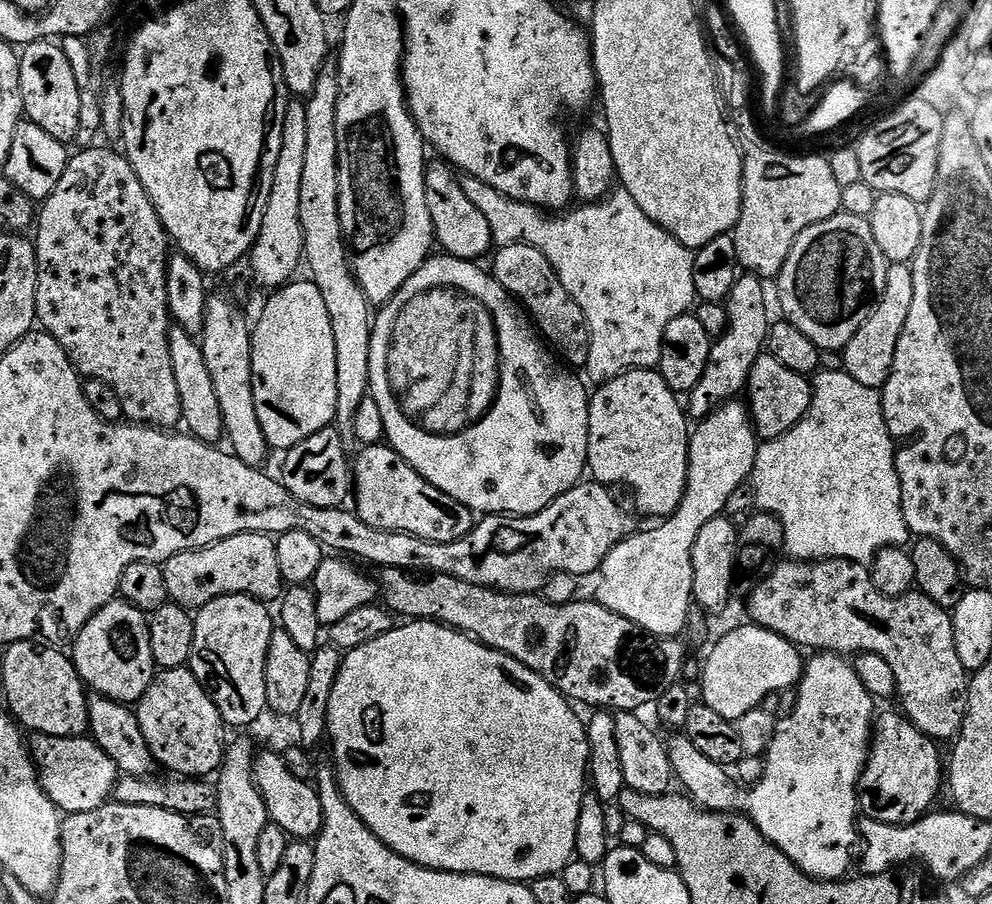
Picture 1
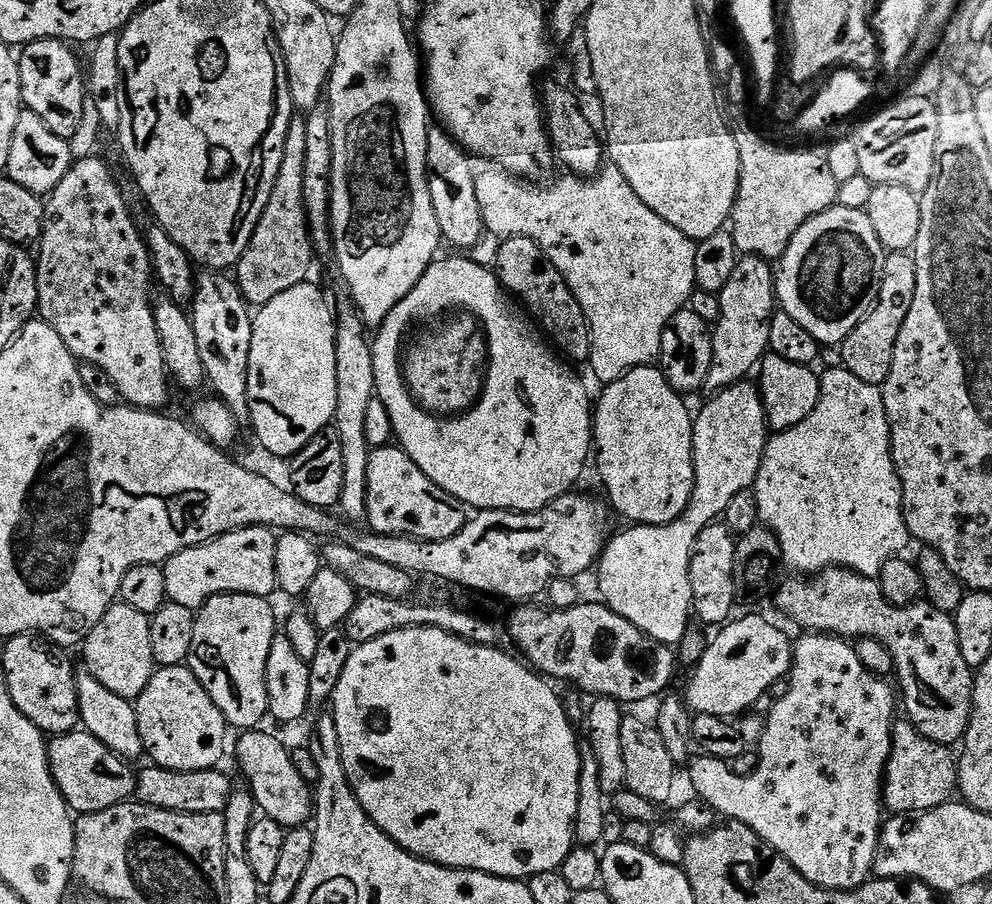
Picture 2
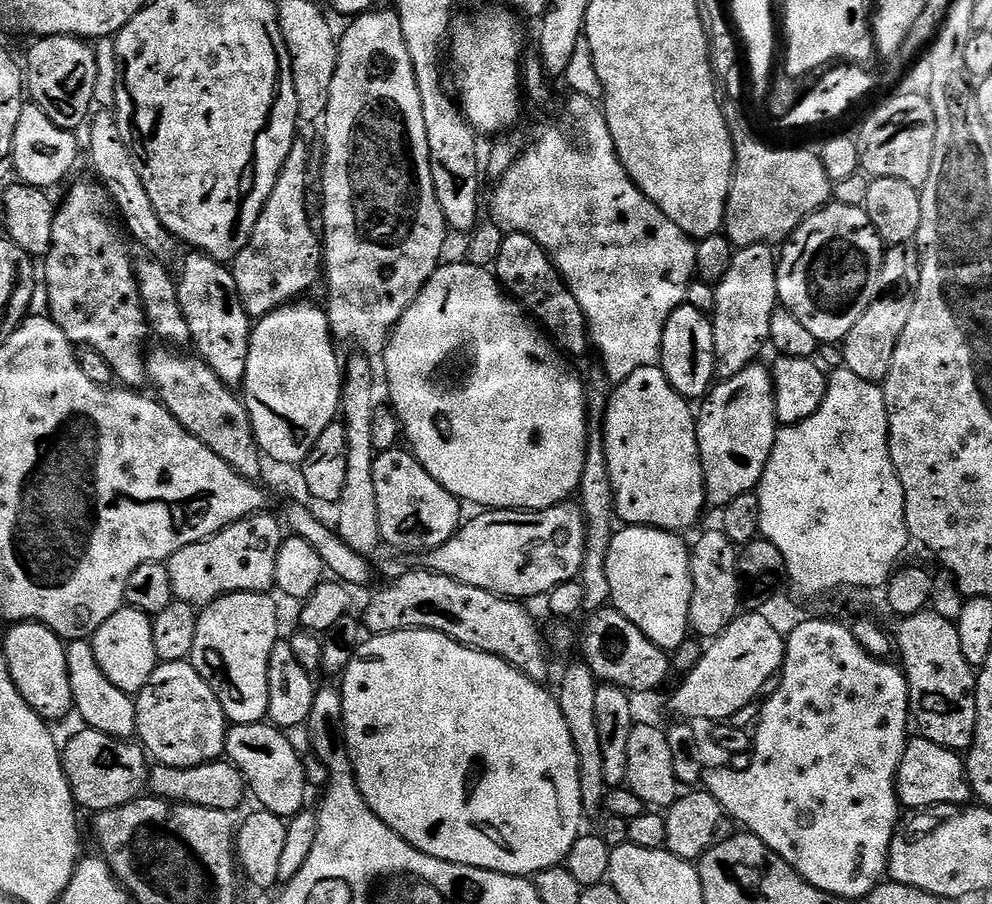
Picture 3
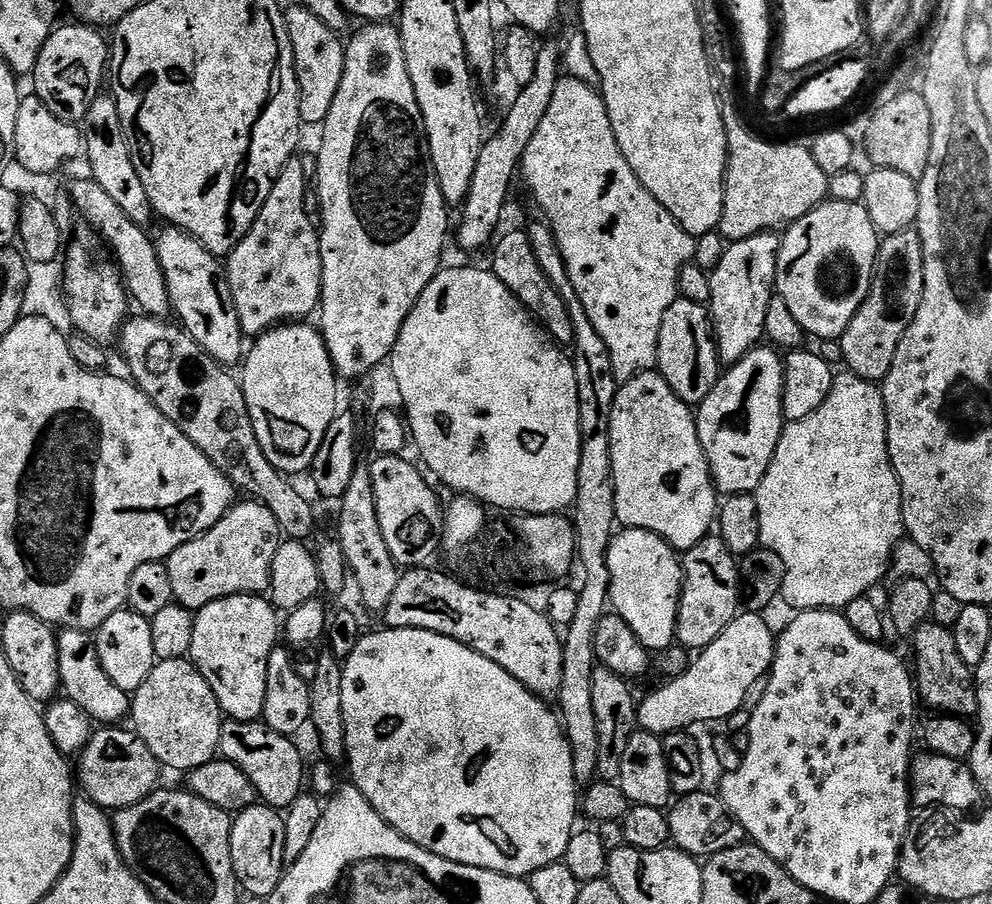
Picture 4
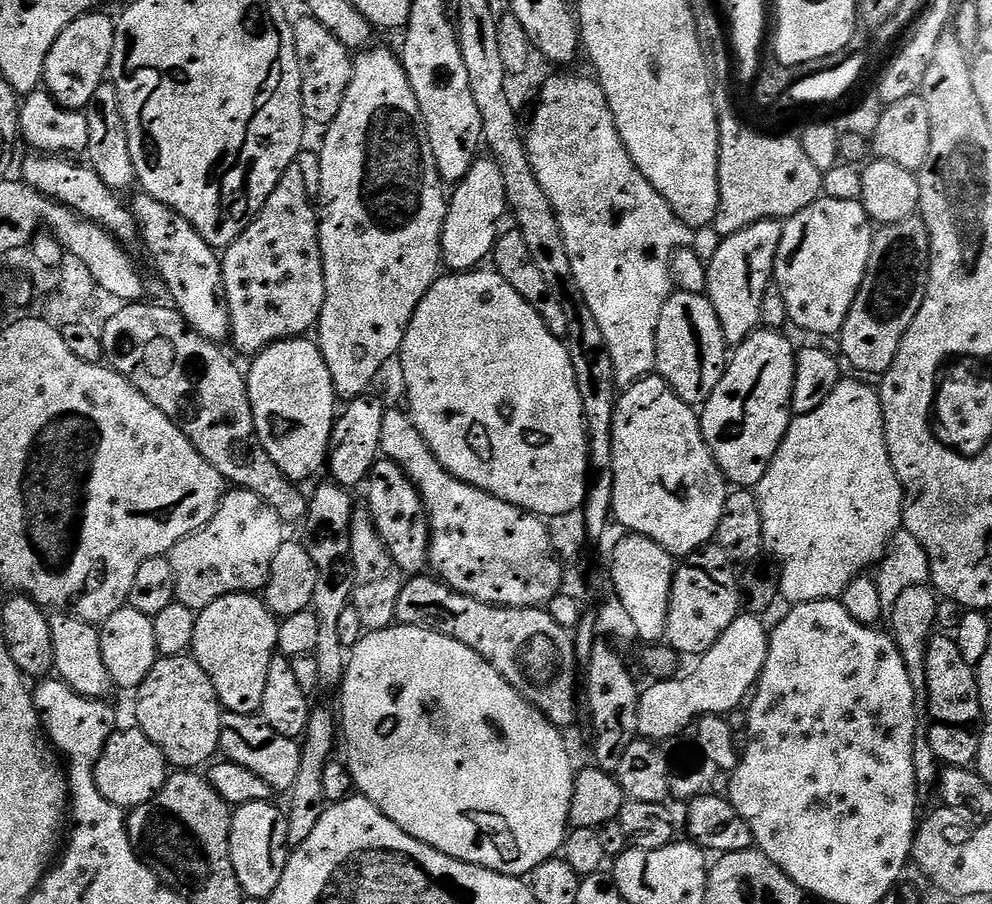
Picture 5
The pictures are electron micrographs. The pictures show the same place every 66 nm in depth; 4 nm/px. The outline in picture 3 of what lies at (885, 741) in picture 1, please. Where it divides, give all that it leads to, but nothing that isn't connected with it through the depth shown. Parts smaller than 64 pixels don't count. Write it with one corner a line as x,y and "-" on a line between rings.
923,738
909,739
908,749
896,771
896,798
905,809
916,808
912,810
967,805
973,794
965,757

